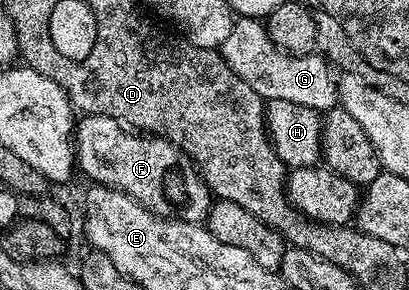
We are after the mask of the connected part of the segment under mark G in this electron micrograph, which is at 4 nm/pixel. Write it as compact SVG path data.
M235 18L232 33L228 33L227 39L222 42L220 54L232 73L248 81L263 100L292 101L292 105L304 105L319 113L339 106L338 85L331 64L318 53L288 55L279 51L262 19Z

